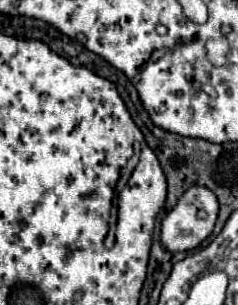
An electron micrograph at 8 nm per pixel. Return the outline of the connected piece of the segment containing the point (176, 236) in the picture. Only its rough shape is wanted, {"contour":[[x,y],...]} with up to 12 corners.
{"contour":[[203,185],[183,193],[161,221],[169,251],[205,241],[219,213]]}

